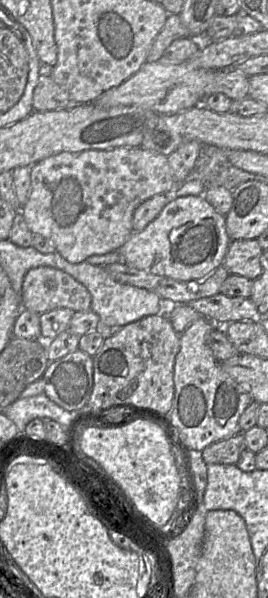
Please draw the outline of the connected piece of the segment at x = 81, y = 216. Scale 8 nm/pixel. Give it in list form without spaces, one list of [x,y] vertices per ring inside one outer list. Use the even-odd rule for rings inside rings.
[[[140,146],[60,152],[33,164],[30,181],[28,199],[20,207],[22,216],[32,233],[47,238],[71,263],[80,263],[91,255],[118,251],[133,233],[132,218],[137,206],[156,194],[172,197],[174,189],[167,156]]]

